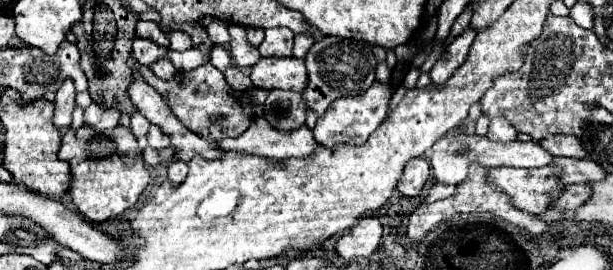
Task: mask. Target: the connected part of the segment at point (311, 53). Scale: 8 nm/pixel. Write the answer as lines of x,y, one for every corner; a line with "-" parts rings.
323,37
321,41
313,43
313,47
307,51
305,63
307,63
307,71
309,71
309,83
303,91
303,101
305,101
307,109
317,113
317,117
323,117
323,113
329,109
329,105
335,99
361,95
375,81
377,61
373,57
369,43
363,43
363,41

